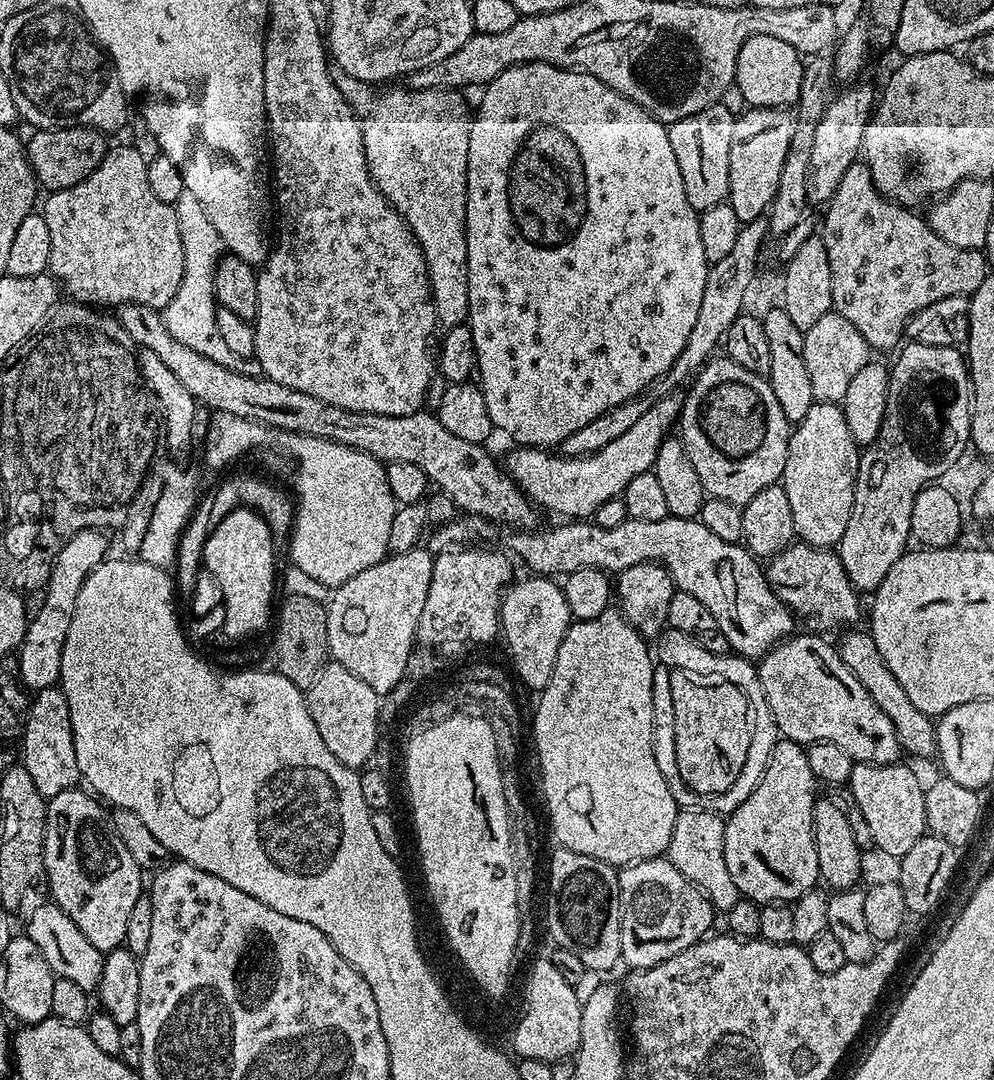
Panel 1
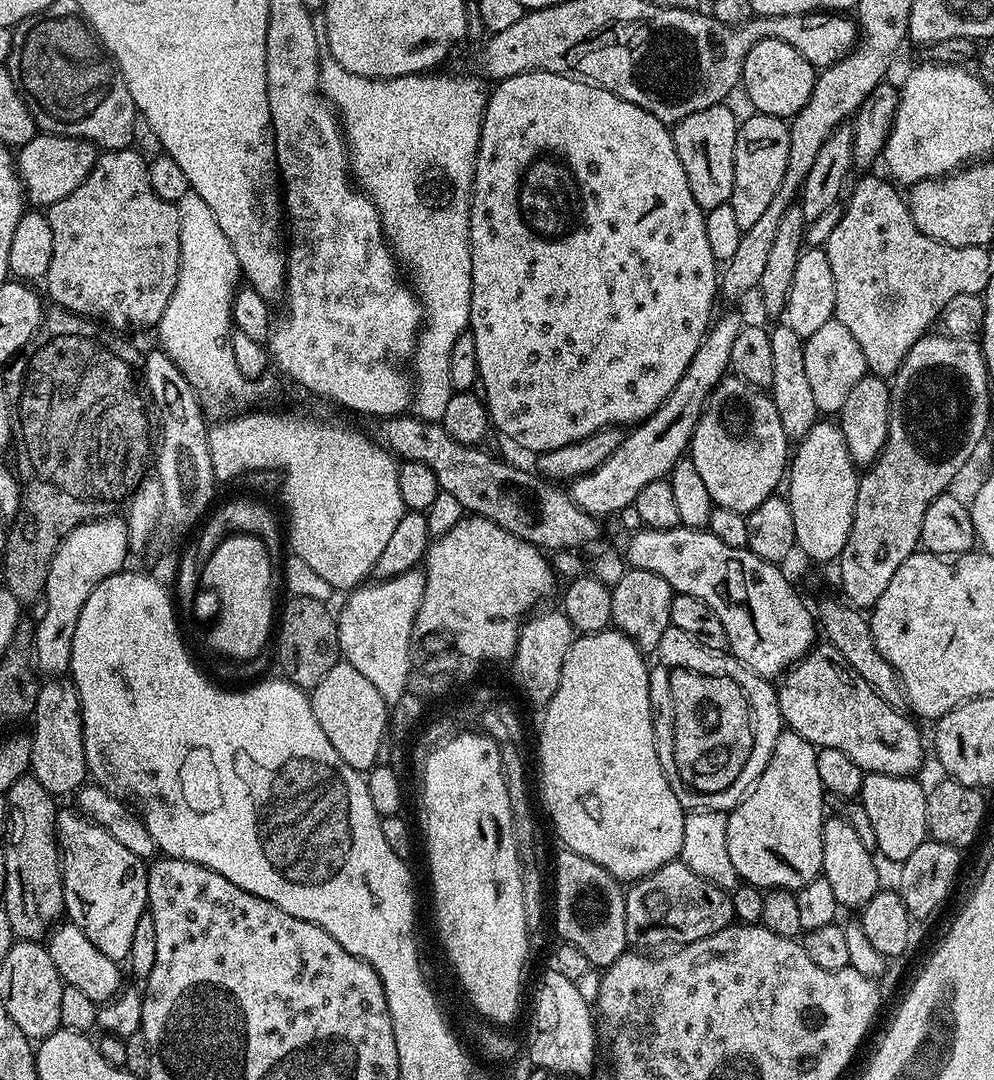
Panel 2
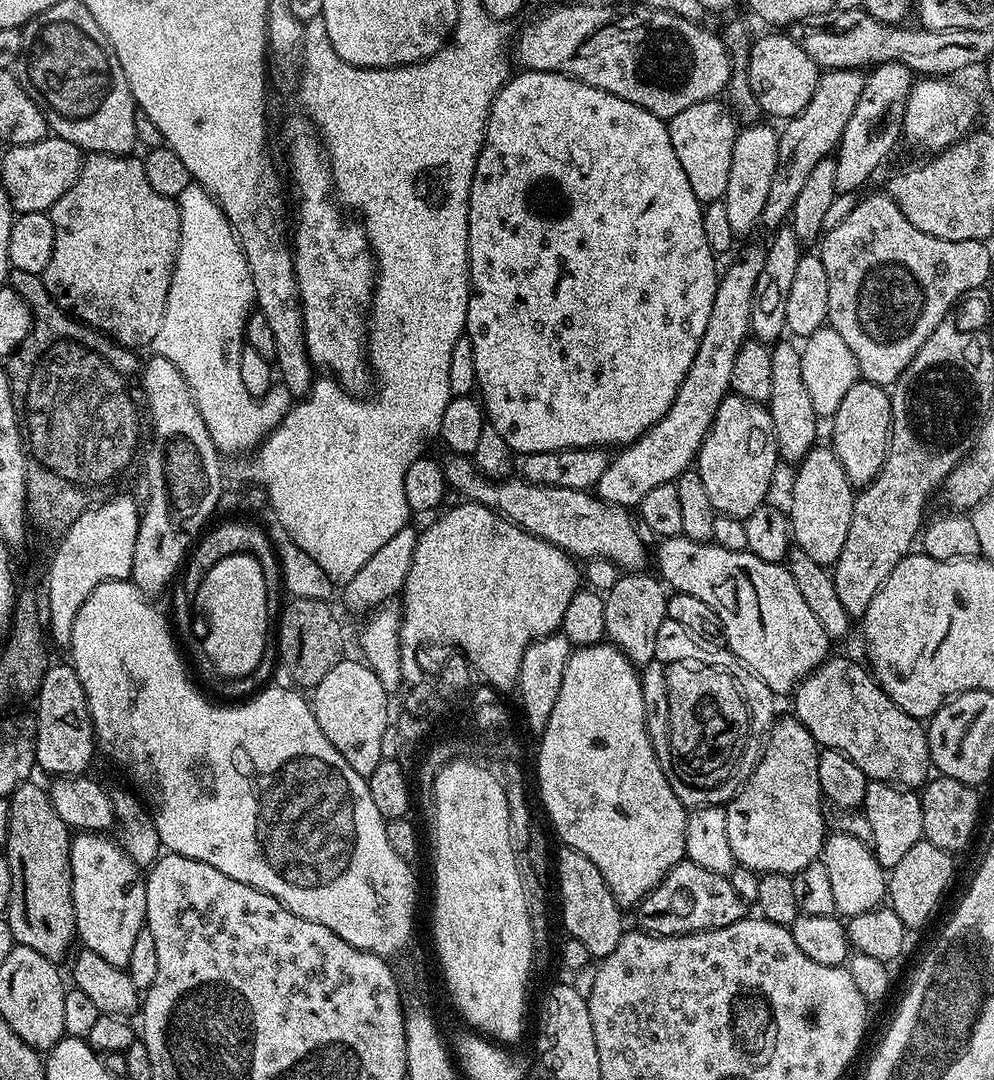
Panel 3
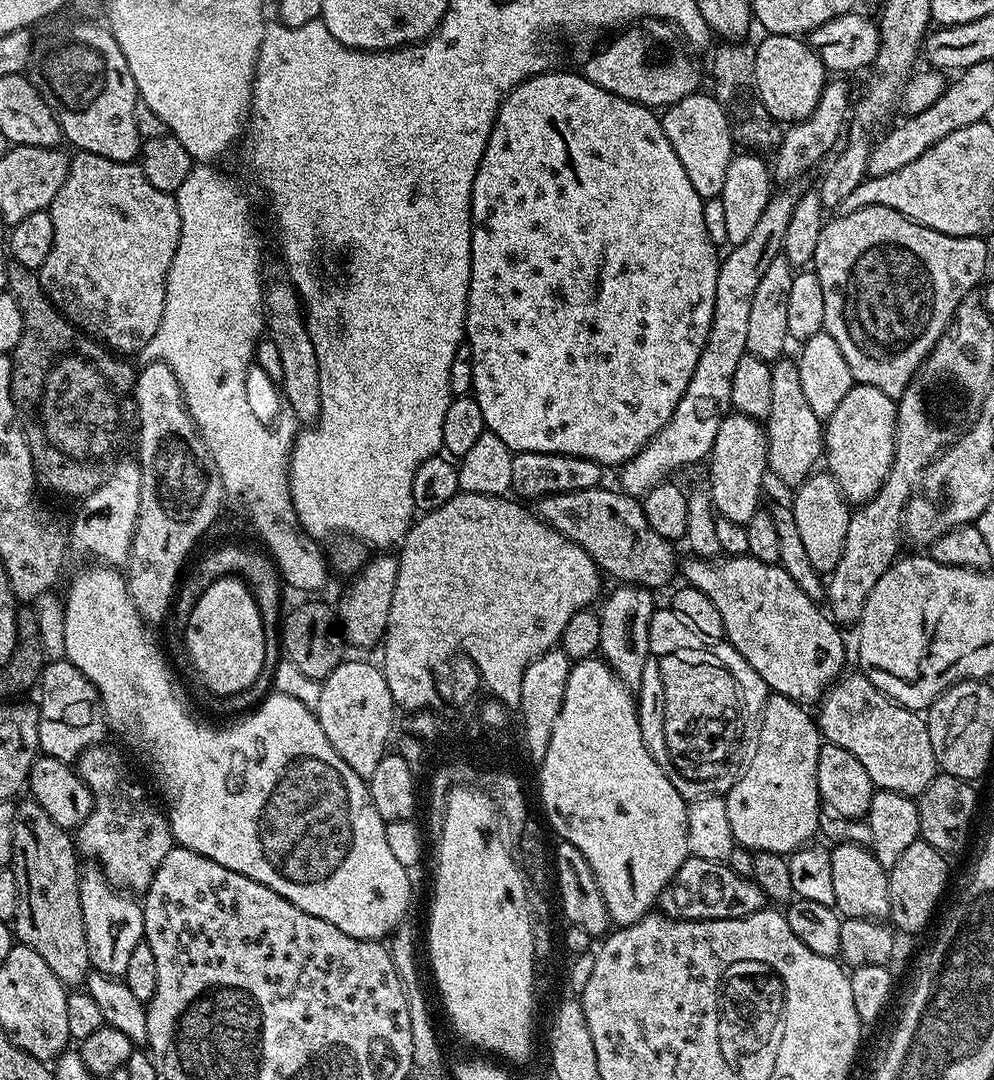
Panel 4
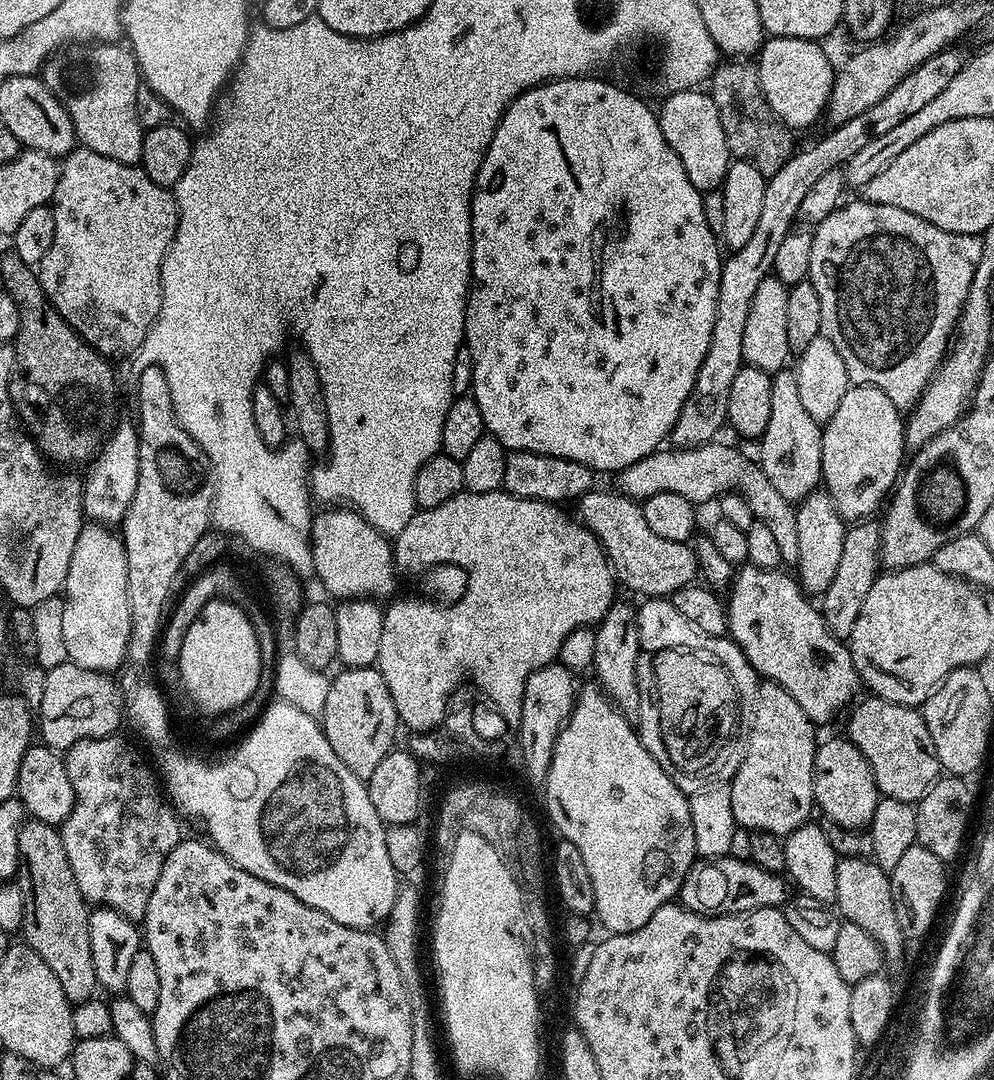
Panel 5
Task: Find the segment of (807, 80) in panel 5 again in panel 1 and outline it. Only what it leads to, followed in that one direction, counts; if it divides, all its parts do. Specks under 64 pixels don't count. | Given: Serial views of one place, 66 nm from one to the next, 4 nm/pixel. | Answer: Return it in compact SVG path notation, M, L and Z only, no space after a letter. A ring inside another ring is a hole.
M755 36L747 40L742 46L742 50L738 52L735 91L740 91L741 98L748 103L745 105L751 106L753 109L787 109L800 99L804 65L805 61L800 52L794 50L794 46L782 42L779 38Z

